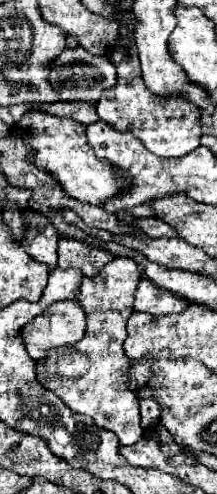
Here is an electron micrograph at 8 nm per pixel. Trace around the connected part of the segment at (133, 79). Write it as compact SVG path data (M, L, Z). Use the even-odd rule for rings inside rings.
M119 35L115 47L107 55L117 67L117 85L101 93L97 101L99 117L117 131L131 131L151 153L159 157L183 157L187 151L195 151L201 145L201 109L181 93L157 97L145 87L133 37Z

